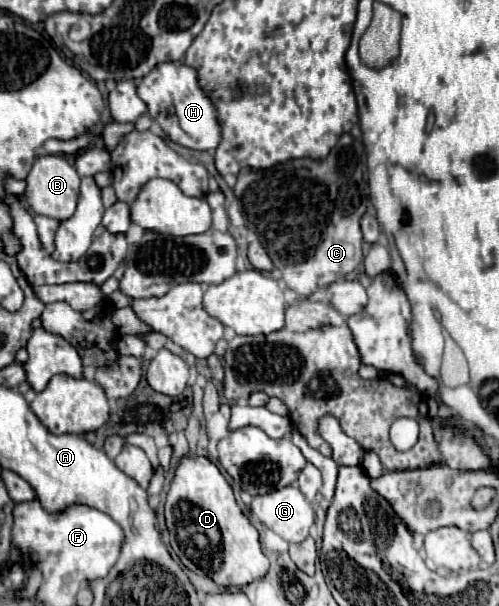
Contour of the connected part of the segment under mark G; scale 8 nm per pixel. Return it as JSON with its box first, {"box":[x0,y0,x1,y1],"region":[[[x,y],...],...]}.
{"box":[252,487,316,543],"region":[[[284,487],[252,499],[252,513],[288,543],[300,543],[308,537],[316,513],[298,487]]]}

